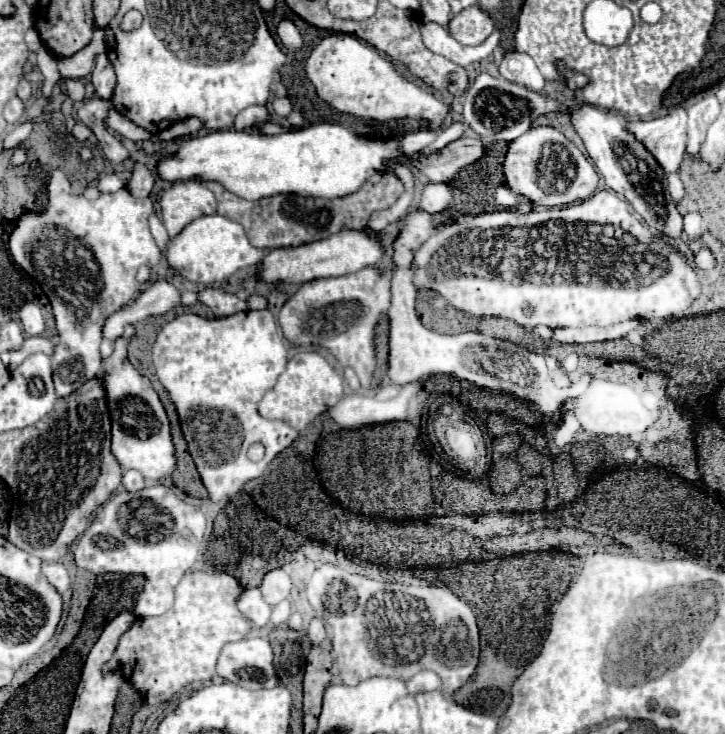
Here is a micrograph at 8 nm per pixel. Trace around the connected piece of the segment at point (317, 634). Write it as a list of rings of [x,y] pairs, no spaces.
[[[314,619],[312,621],[312,625],[310,625],[310,637],[312,637],[312,641],[316,643],[316,645],[320,645],[322,641],[324,641],[324,637],[326,637],[326,631],[324,631],[324,623],[320,621],[320,619]]]

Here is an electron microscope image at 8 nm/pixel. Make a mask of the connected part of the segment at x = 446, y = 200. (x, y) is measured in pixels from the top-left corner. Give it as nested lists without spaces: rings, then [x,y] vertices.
[[[428,183],[422,191],[422,201],[420,201],[420,209],[428,211],[428,213],[440,213],[450,205],[452,193],[450,187],[444,183]]]

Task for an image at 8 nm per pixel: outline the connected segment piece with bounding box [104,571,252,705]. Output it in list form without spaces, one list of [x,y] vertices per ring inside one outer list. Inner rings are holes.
[[[190,571],[190,573],[186,573],[174,589],[172,609],[158,617],[138,617],[136,623],[132,623],[132,627],[120,637],[116,653],[104,665],[104,671],[120,671],[148,705],[166,703],[182,687],[196,683],[196,681],[212,679],[214,669],[216,669],[216,659],[218,659],[218,653],[224,647],[224,643],[244,639],[252,629],[252,623],[240,613],[240,609],[236,605],[240,595],[242,595],[240,581],[224,571],[214,571],[214,573]]]

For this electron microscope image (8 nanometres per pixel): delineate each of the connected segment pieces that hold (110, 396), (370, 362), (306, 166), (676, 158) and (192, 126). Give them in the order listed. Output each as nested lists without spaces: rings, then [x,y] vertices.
[[[128,325],[126,335],[116,339],[114,353],[102,361],[104,369],[100,377],[104,383],[104,395],[108,399],[108,413],[112,415],[112,455],[116,457],[122,469],[136,469],[146,479],[156,481],[160,477],[172,475],[172,471],[176,469],[176,457],[170,435],[170,421],[156,391],[152,389],[150,379],[140,375],[128,363],[126,345],[132,335],[134,327]]]
[[[366,267],[352,275],[342,277],[328,277],[328,279],[314,279],[304,283],[296,295],[292,295],[282,311],[280,311],[280,327],[284,337],[294,345],[322,345],[326,347],[342,367],[352,367],[362,383],[370,383],[376,371],[376,357],[374,357],[374,327],[382,313],[390,307],[390,271],[380,273],[378,269]]]
[[[316,123],[308,125],[298,131],[288,131],[280,135],[264,135],[260,131],[212,131],[204,137],[192,137],[182,139],[178,151],[174,155],[168,155],[158,161],[156,171],[158,177],[164,181],[216,181],[226,191],[234,193],[236,197],[242,197],[246,201],[258,201],[264,197],[280,195],[280,193],[294,193],[302,197],[344,197],[360,189],[360,185],[372,175],[384,171],[384,159],[396,161],[400,149],[400,139],[388,139],[388,141],[372,141],[362,135],[356,135],[348,131],[342,125],[336,123]]]
[[[682,107],[650,121],[628,121],[628,129],[658,159],[666,173],[680,169],[686,151],[686,147],[680,149],[680,137],[686,139],[686,111]]]
[[[192,117],[173,123],[169,128],[158,133],[157,136],[161,141],[169,141],[193,135],[198,132],[198,129],[203,127],[204,123],[202,120]]]

